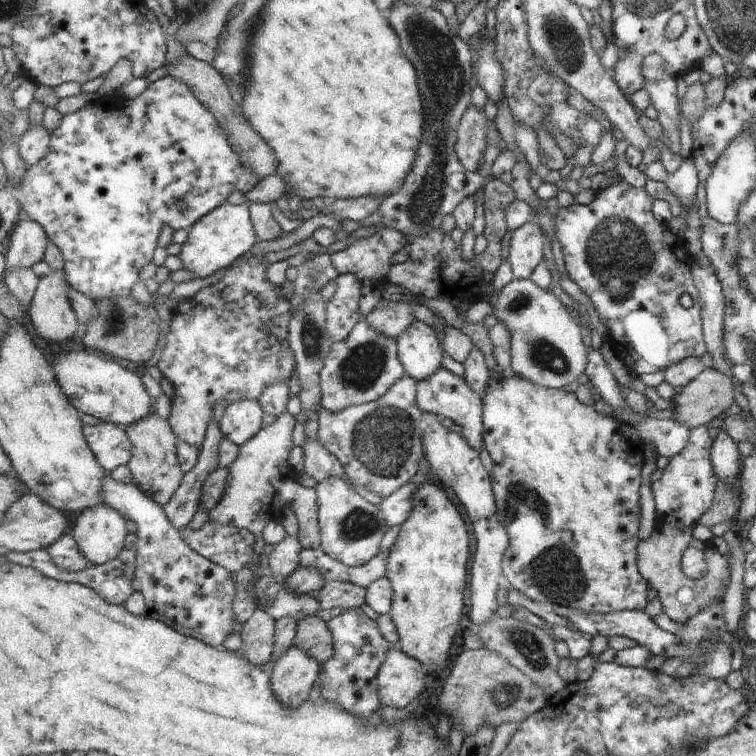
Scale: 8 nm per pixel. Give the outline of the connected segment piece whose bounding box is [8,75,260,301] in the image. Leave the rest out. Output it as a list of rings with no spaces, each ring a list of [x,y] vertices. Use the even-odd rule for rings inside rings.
[[[167,75],[165,78],[150,83],[149,88],[137,98],[129,100],[123,97],[102,98],[92,101],[85,108],[77,112],[64,115],[60,125],[52,133],[49,154],[41,162],[37,162],[27,170],[23,184],[19,188],[13,188],[11,182],[8,182],[8,188],[16,195],[20,202],[23,212],[27,212],[30,218],[37,220],[45,228],[49,239],[55,243],[55,246],[63,252],[65,260],[64,270],[69,277],[72,288],[77,288],[79,292],[91,298],[91,300],[113,300],[113,298],[129,298],[133,295],[134,287],[139,283],[141,270],[153,262],[153,252],[157,246],[165,243],[168,231],[189,230],[201,218],[213,212],[216,208],[227,203],[227,198],[232,192],[242,192],[247,194],[253,190],[260,181],[257,176],[243,166],[241,158],[229,144],[229,136],[221,128],[219,120],[211,110],[205,108],[205,104],[193,94],[191,88],[174,76]],[[177,201],[185,204],[183,209],[177,206]]]

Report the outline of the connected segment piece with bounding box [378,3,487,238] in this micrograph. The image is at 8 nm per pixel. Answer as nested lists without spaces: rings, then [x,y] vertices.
[[[393,3],[386,11],[386,18],[397,31],[403,52],[407,54],[407,58],[413,62],[413,66],[417,70],[421,98],[423,98],[423,106],[427,110],[427,116],[425,116],[421,146],[417,150],[417,160],[413,162],[413,168],[411,168],[408,178],[400,189],[383,200],[383,204],[379,206],[378,210],[382,217],[381,223],[387,228],[399,230],[407,238],[425,238],[433,230],[440,228],[445,216],[452,215],[465,198],[483,190],[487,183],[487,179],[483,178],[478,171],[466,167],[457,158],[456,152],[459,124],[461,124],[467,109],[472,106],[471,90],[476,78],[473,54],[469,48],[470,41],[463,41],[457,34],[453,34],[445,16],[435,8],[427,8],[421,4],[419,6],[409,6],[409,4],[397,6]]]

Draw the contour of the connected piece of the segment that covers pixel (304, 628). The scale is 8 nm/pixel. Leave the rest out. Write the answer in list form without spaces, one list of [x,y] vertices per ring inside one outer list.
[[[309,616],[298,623],[293,646],[297,646],[299,650],[303,650],[311,658],[315,658],[319,664],[327,662],[335,652],[333,634],[327,626],[327,621],[317,618],[317,616]]]

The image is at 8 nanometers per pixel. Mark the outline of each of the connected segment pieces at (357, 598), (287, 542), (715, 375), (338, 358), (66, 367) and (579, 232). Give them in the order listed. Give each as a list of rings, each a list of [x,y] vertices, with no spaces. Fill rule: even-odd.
[[[327,581],[315,596],[323,610],[329,610],[333,606],[339,606],[341,609],[359,609],[366,603],[366,588],[349,581]]]
[[[289,536],[276,544],[267,556],[266,567],[277,583],[285,583],[301,563],[301,550],[303,550],[298,536]]]
[[[706,368],[703,372],[676,390],[669,402],[671,403],[670,411],[665,415],[673,422],[685,426],[687,430],[691,430],[699,425],[711,422],[713,418],[717,418],[719,414],[727,411],[727,408],[733,404],[734,385],[731,377],[727,378],[725,374],[719,374],[717,370]]]
[[[363,319],[344,341],[333,343],[331,347],[321,371],[322,407],[337,414],[351,406],[379,400],[405,374],[407,371],[400,359],[397,339],[377,332]]]
[[[94,350],[61,351],[53,362],[57,382],[65,396],[77,408],[80,414],[90,414],[101,421],[117,425],[131,426],[144,418],[149,418],[154,411],[153,398],[141,380],[140,371],[128,370],[111,356],[98,354]]]
[[[623,181],[611,184],[611,186],[597,191],[594,200],[588,205],[573,203],[567,207],[559,208],[554,223],[556,226],[556,237],[564,254],[566,272],[580,287],[582,292],[595,304],[595,308],[597,308],[597,312],[599,312],[600,315],[599,319],[611,332],[613,350],[615,350],[617,356],[623,360],[623,364],[625,364],[625,368],[629,374],[637,376],[641,374],[651,374],[651,372],[657,372],[657,370],[665,370],[669,368],[671,364],[677,364],[677,362],[681,362],[681,360],[685,360],[687,356],[699,359],[702,354],[705,354],[705,344],[703,344],[701,332],[700,304],[697,290],[691,276],[690,258],[684,249],[684,239],[679,238],[679,236],[673,236],[666,224],[657,222],[657,220],[651,216],[651,196],[645,192],[643,187],[631,188],[631,185]],[[684,293],[692,298],[692,306],[688,309],[681,307],[677,300],[681,294]]]

